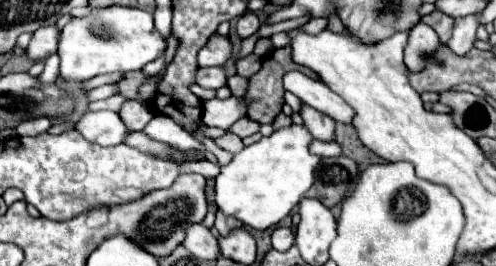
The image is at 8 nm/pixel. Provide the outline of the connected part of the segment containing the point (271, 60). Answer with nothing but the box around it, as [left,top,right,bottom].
[246,46,306,124]

